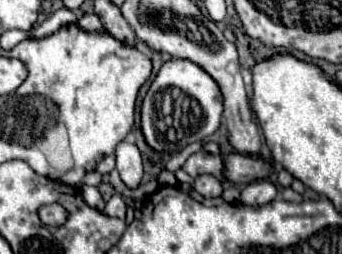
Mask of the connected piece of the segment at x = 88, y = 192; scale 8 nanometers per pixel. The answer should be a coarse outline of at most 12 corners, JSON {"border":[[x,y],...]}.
{"border":[[82,186],[84,202],[104,210],[104,200],[94,186]]}

